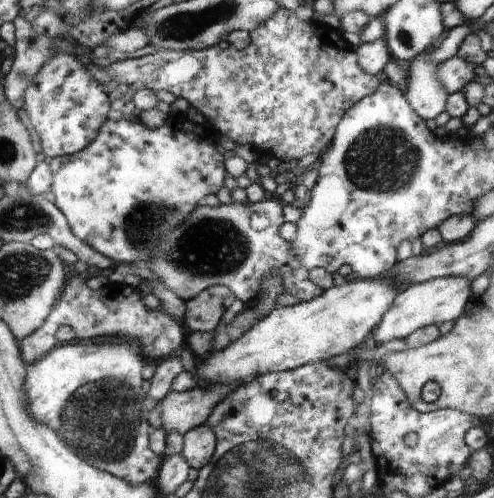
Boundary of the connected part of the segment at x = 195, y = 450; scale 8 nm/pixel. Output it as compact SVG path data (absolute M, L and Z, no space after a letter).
M201 424L183 434L183 457L192 469L199 471L215 460L217 438L206 424Z

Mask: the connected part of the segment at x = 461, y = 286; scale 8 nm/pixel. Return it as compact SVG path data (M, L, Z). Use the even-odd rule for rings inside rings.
M465 276L438 277L425 283L402 287L372 332L376 344L379 346L394 338L405 339L419 328L456 320L463 314L468 300L474 296L471 289L473 281Z

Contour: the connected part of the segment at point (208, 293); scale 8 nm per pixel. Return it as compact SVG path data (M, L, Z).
M227 286L208 287L198 296L185 302L184 324L193 331L214 332L218 324L221 323L222 315L235 298L235 294Z

